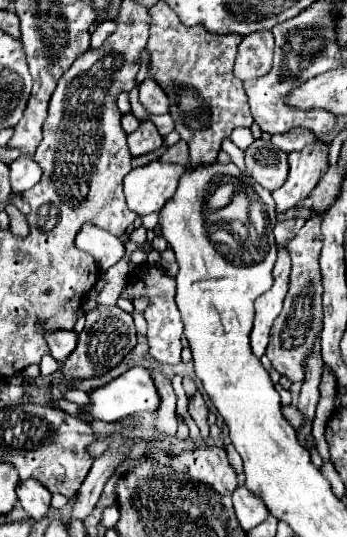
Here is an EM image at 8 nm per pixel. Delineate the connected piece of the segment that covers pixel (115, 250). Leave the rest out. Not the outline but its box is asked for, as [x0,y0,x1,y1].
[76,225,124,271]

